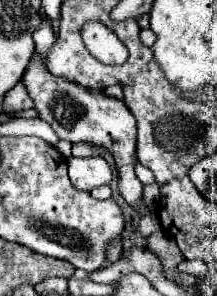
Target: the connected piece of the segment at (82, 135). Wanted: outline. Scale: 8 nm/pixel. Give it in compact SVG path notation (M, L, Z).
M38 52L32 54L28 68L22 74L22 82L34 102L34 108L38 110L40 120L48 122L52 130L58 134L58 138L68 142L94 142L106 148L112 148L112 154L116 156L116 166L120 172L120 194L122 198L140 214L140 216L152 216L152 210L142 204L142 182L134 174L132 160L136 158L136 120L124 100L118 100L114 96L104 94L104 90L90 90L82 84L74 84L62 76L54 76L40 60Z

